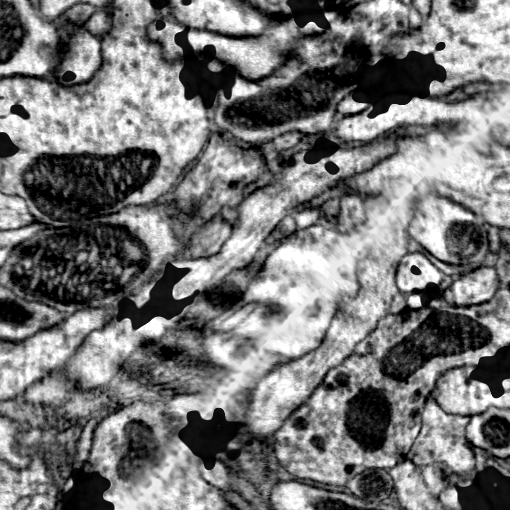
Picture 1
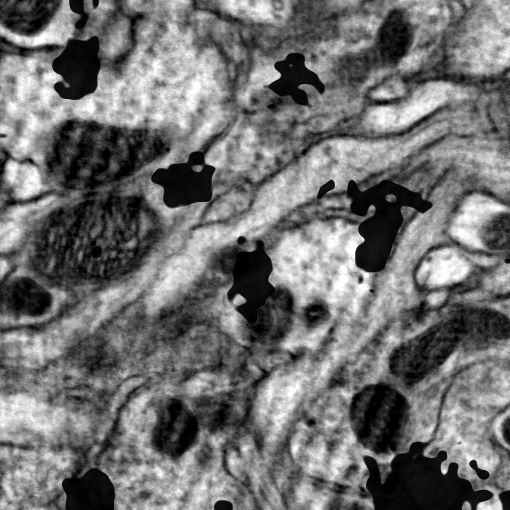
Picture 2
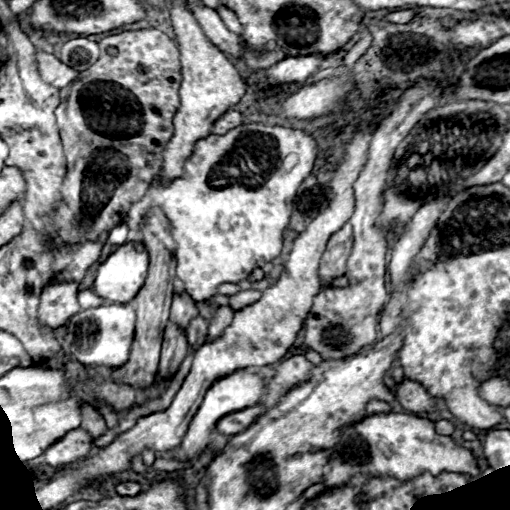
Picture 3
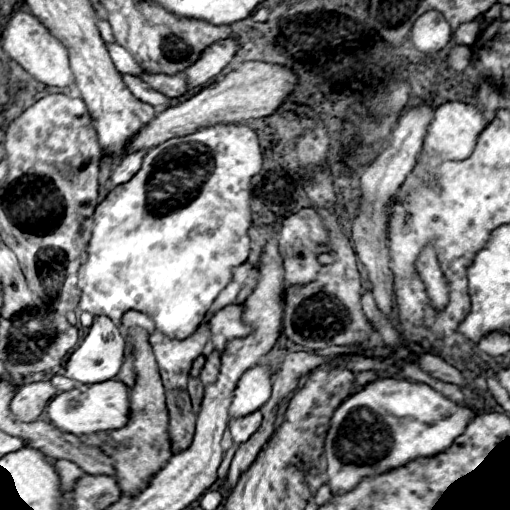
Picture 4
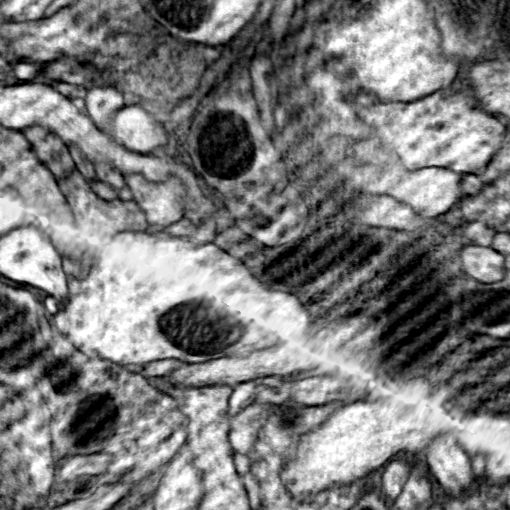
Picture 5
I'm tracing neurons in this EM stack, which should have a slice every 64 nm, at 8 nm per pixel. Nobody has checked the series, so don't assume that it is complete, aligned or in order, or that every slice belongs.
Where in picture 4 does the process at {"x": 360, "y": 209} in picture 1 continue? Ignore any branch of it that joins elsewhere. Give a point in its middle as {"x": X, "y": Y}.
{"x": 194, "y": 387}

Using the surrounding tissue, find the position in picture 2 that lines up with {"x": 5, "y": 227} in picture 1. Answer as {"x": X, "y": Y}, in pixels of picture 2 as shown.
{"x": 18, "y": 199}

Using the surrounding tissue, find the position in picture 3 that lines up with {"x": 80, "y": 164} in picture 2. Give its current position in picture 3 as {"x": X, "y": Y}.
{"x": 490, "y": 209}

